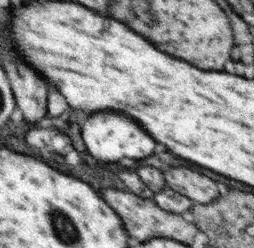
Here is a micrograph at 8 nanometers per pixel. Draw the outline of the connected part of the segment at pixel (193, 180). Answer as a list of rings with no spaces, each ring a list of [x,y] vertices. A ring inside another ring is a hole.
[[[169,167],[161,174],[166,188],[191,199],[196,204],[212,202],[218,196],[218,189],[212,179],[186,167]]]

